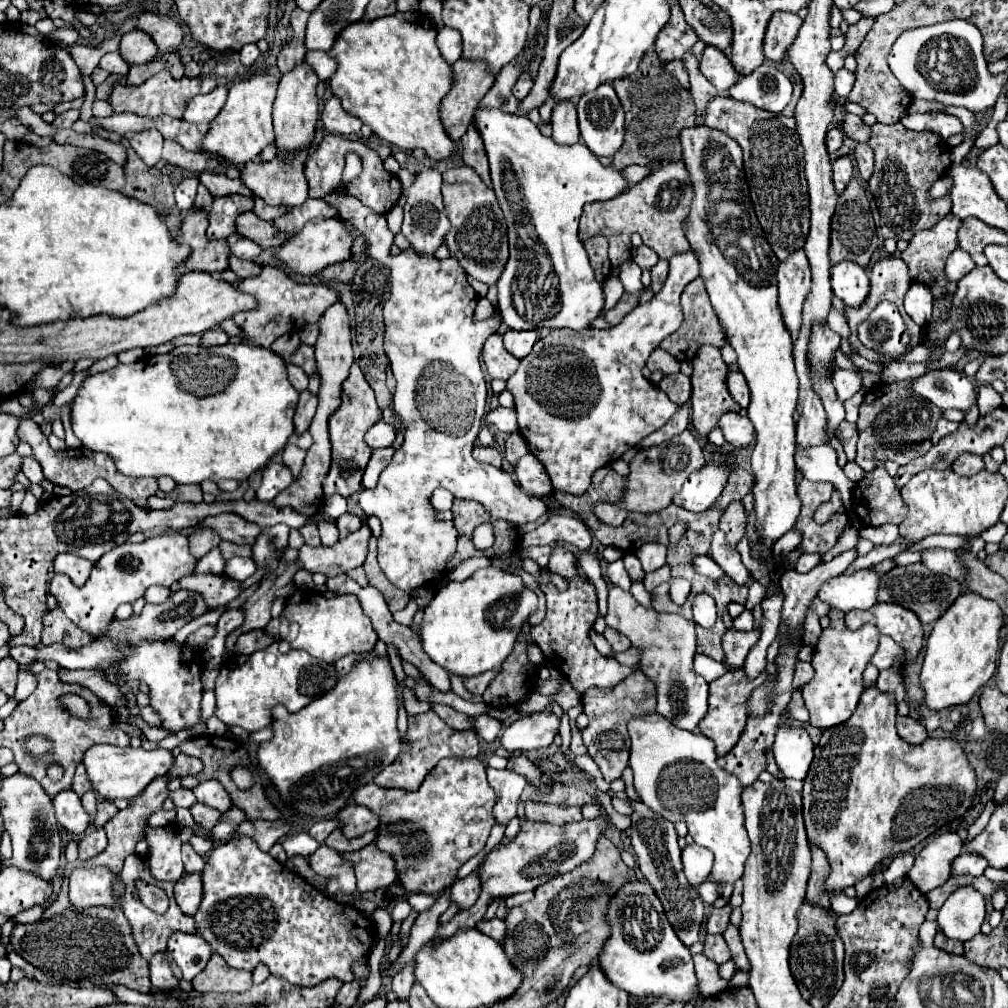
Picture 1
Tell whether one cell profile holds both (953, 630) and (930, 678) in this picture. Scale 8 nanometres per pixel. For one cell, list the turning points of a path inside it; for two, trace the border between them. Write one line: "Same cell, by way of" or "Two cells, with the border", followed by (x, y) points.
Same cell, by way of (950, 653)

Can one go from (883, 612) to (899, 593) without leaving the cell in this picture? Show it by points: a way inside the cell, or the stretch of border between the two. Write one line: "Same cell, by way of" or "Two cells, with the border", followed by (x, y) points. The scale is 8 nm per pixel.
Two cells, with the border (878, 601), (896, 603), (906, 607), (909, 611), (915, 613), (923, 624)

